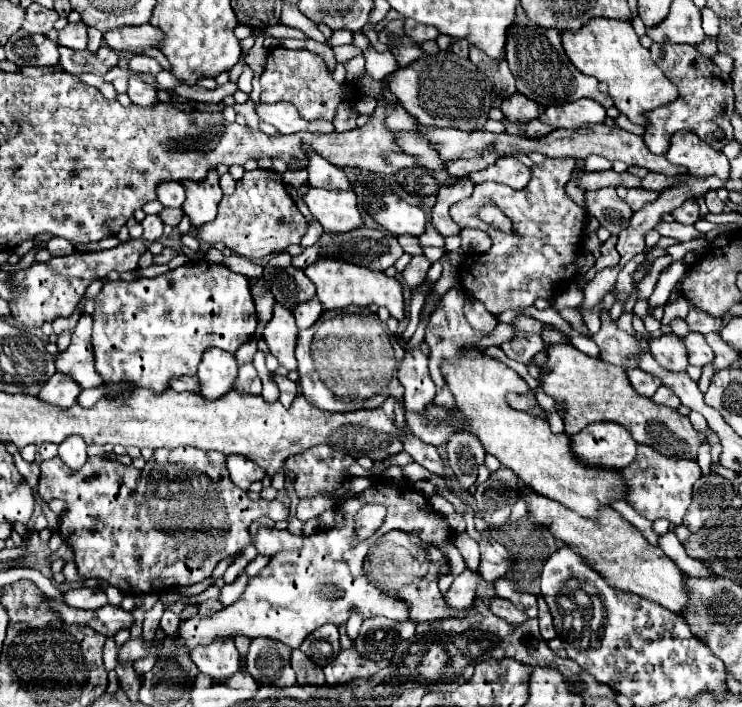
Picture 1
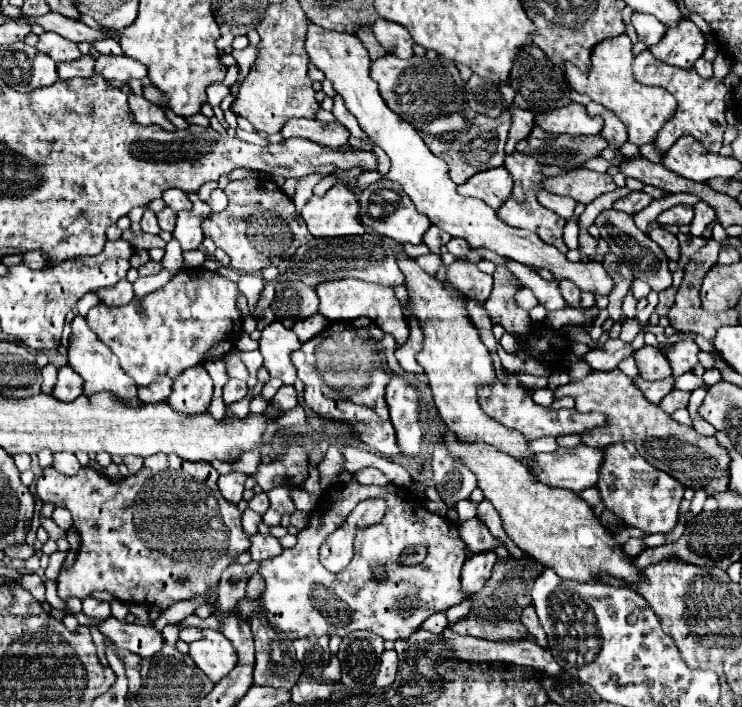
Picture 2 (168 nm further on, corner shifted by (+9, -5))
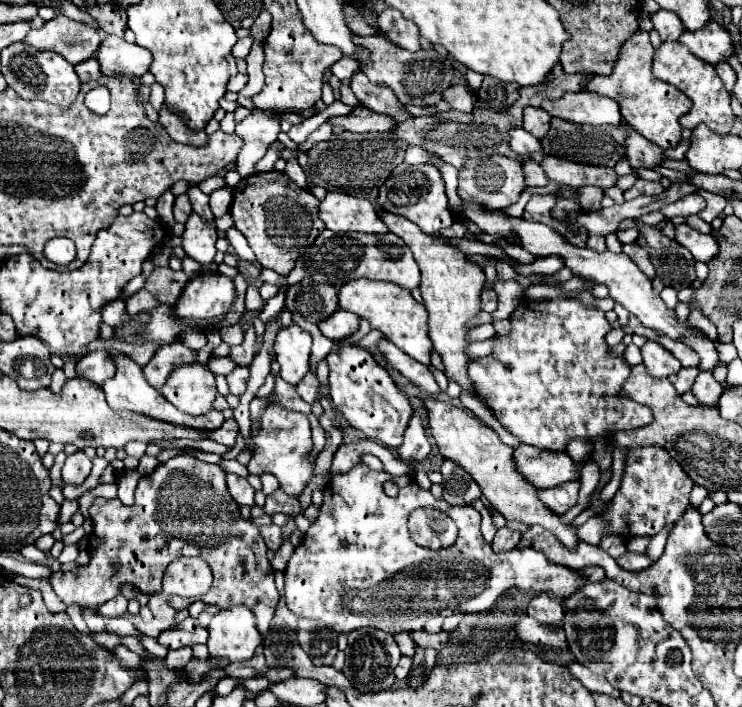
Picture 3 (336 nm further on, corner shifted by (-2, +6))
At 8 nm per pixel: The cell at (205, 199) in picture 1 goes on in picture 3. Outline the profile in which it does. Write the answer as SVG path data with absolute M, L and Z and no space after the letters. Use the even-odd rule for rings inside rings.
M193 213L183 233L185 255L201 265L209 265L213 263L213 257L217 253L215 241L217 241L217 229L203 223L203 219L197 213Z

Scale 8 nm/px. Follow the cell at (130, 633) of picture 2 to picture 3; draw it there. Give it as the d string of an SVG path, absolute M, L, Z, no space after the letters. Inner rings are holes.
M187 617L183 623L179 623L179 625L171 627L169 631L161 633L161 635L157 637L157 641L159 641L161 645L165 645L167 649L181 649L181 647L185 647L185 645L193 647L193 645L197 645L197 643L207 643L207 637L209 637L207 629L201 627L197 619Z

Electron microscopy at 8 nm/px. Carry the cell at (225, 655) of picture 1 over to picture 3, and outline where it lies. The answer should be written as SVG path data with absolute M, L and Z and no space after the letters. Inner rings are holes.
M245 605L221 609L209 623L209 653L225 657L231 663L247 661L261 645L261 633L255 625L255 615Z

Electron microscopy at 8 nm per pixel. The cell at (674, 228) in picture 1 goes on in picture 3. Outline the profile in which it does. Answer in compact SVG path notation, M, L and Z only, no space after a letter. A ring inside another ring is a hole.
M679 225L675 229L677 233L677 243L681 243L683 247L687 247L691 251L691 255L701 261L701 263L709 263L711 259L715 259L719 255L719 243L713 235L703 235L695 229L691 229L689 225Z

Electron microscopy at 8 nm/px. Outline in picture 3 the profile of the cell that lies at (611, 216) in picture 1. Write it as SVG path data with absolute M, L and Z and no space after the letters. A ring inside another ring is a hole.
M633 219L623 221L619 227L621 229L629 229L629 227L639 229L637 245L641 245L649 251L651 263L655 265L657 275L663 277L665 281L671 281L671 285L667 285L667 287L675 287L679 291L679 289L691 287L691 283L697 279L695 259L691 257L691 253L687 249L683 249L683 245L679 245L677 241L671 241L669 237L665 237L657 227L649 227L649 225L637 223Z

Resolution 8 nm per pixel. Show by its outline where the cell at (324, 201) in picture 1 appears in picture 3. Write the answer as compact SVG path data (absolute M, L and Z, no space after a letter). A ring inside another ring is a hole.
M331 191L321 201L319 219L335 233L387 233L387 225L379 219L375 207L367 199L359 199L341 191Z

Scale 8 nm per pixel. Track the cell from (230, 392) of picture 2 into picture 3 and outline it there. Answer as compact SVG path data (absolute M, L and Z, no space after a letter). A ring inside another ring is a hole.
M235 367L227 377L227 385L229 385L229 391L233 395L243 395L245 393L245 387L247 387L247 379L249 379L249 369L247 367Z

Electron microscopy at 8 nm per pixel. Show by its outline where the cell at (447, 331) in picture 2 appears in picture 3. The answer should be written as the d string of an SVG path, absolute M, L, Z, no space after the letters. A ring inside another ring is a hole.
M379 209L379 217L381 221L389 227L391 233L399 235L405 245L413 251L415 261L421 269L421 295L423 295L423 305L429 313L429 339L433 341L433 349L441 355L443 363L445 363L445 375L449 379L455 379L461 389L465 391L473 391L473 385L467 377L467 365L469 359L465 355L465 349L469 345L467 341L467 329L465 323L471 321L481 309L479 309L479 295L485 283L485 273L477 263L469 261L469 255L455 249L453 245L449 245L449 241L433 237L423 233L415 223L407 221L401 215L389 213L385 209Z

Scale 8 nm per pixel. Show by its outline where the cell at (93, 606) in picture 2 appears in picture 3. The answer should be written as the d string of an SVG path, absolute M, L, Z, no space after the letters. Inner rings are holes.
M117 595L115 599L107 601L107 605L101 605L99 613L103 617L121 617L127 613L127 599L123 595Z

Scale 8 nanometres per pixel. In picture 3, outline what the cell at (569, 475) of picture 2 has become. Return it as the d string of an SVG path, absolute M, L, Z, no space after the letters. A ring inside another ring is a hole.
M519 445L513 449L517 471L537 489L557 487L577 477L579 465L571 461L567 453L543 453L531 445Z

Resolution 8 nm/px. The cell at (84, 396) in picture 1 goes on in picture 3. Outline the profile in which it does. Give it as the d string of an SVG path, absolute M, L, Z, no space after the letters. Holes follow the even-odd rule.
M175 341L155 353L155 357L143 367L143 375L151 387L161 389L175 367L194 363L196 357L195 350L185 347L181 341Z

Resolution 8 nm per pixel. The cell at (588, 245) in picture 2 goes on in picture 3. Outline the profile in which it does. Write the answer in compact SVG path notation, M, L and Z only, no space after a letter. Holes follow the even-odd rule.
M533 159L523 163L523 175L525 175L525 185L527 187L541 187L545 175L541 173L541 165Z

